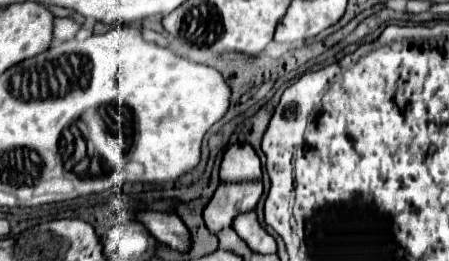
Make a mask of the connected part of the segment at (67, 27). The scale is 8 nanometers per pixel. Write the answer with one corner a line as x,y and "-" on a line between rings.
54,17
54,39
56,41
66,41
76,35
80,25
76,25
72,19
58,19

